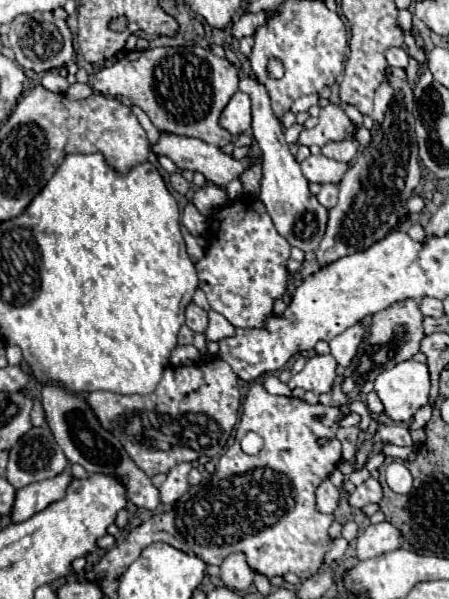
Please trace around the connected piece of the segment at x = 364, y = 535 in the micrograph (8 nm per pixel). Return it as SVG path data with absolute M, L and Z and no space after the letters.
M388 521L368 525L358 535L358 543L356 543L358 559L364 561L364 559L372 559L382 553L390 553L390 551L398 549L400 543L402 543L402 535L396 525L392 525Z

